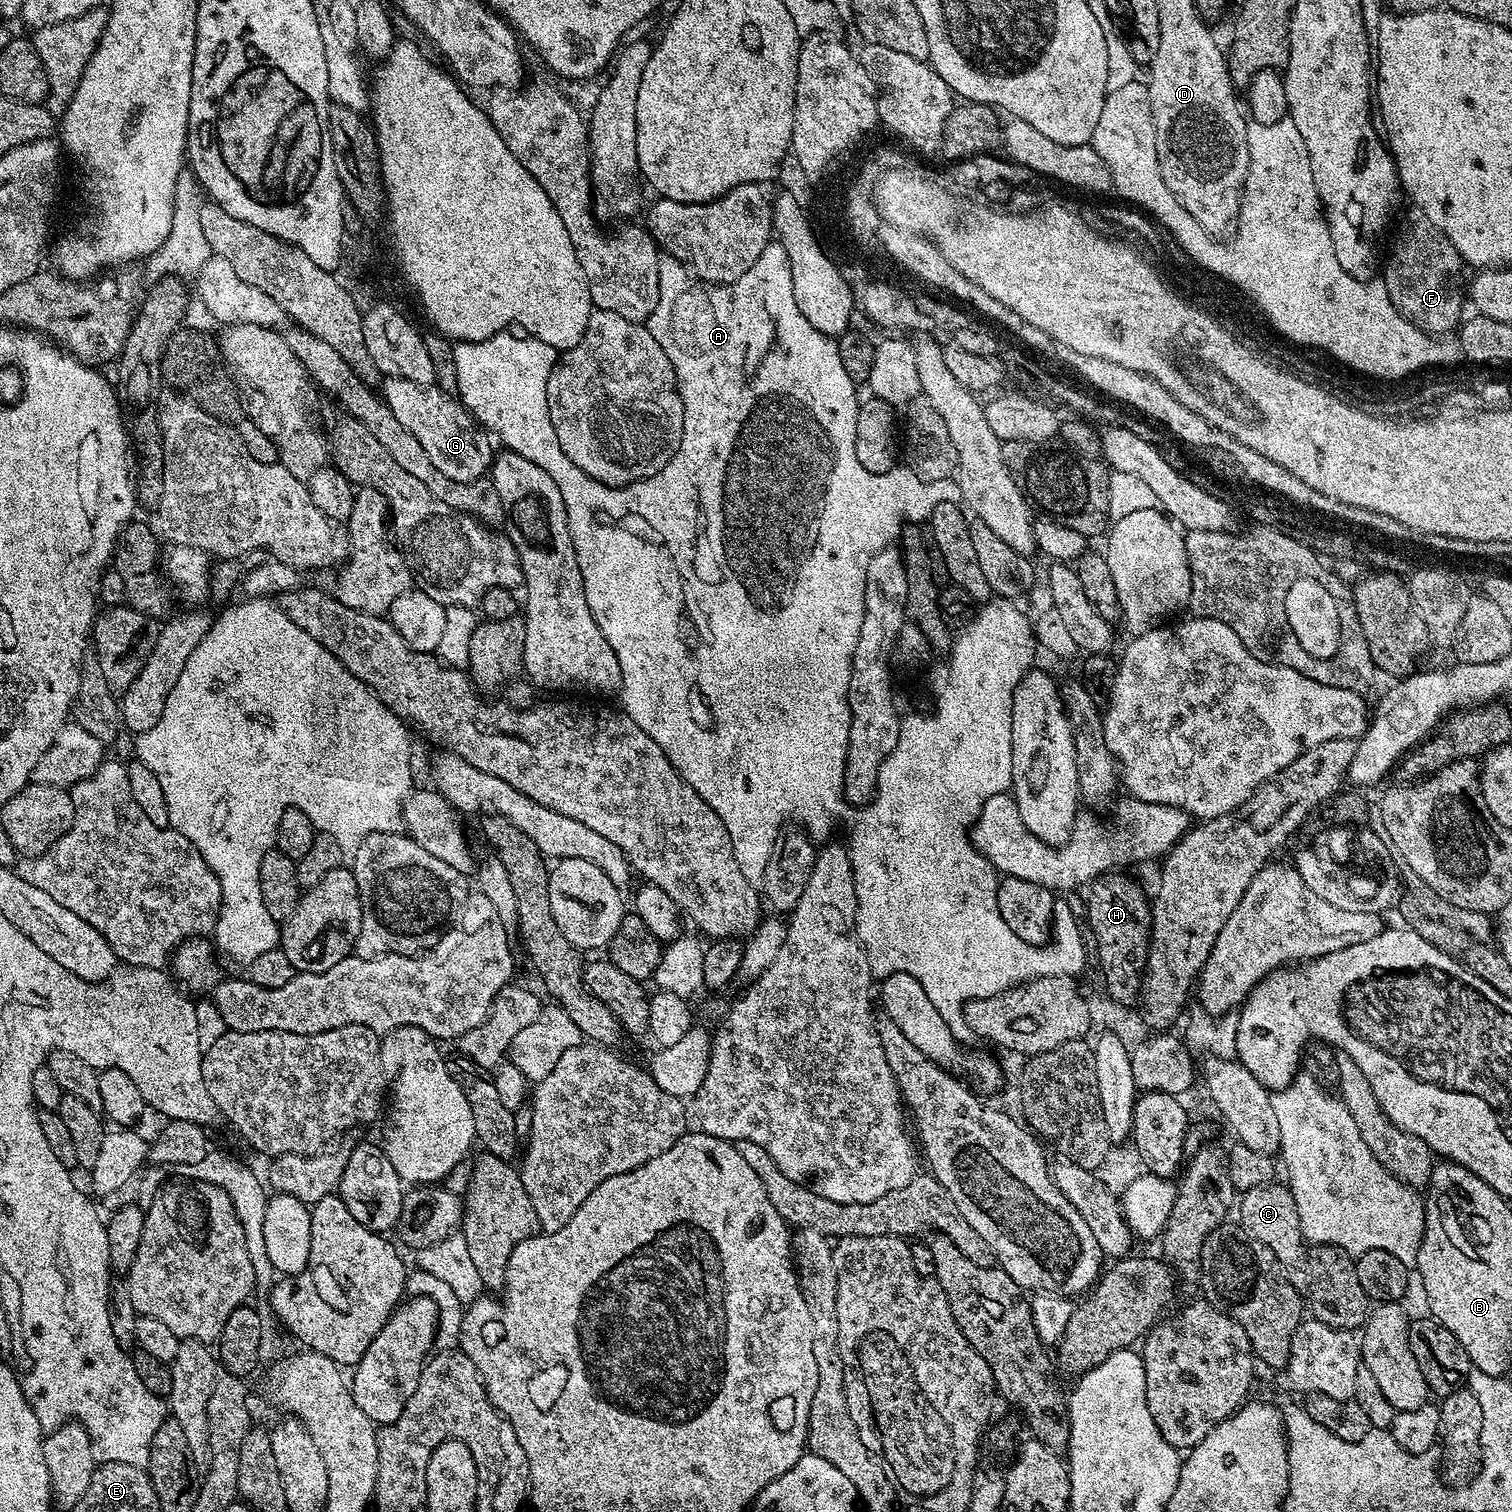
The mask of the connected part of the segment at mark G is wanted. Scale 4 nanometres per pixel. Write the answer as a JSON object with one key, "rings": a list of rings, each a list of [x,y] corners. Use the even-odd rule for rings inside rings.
{"rings":[[[397,376],[385,379],[383,388],[382,399],[390,406],[394,418],[398,418],[406,431],[422,442],[422,450],[426,450],[430,462],[434,462],[446,478],[469,484],[489,475],[494,459],[493,441],[487,431],[478,427],[472,413],[455,395],[443,392],[439,386],[415,384]]]}

